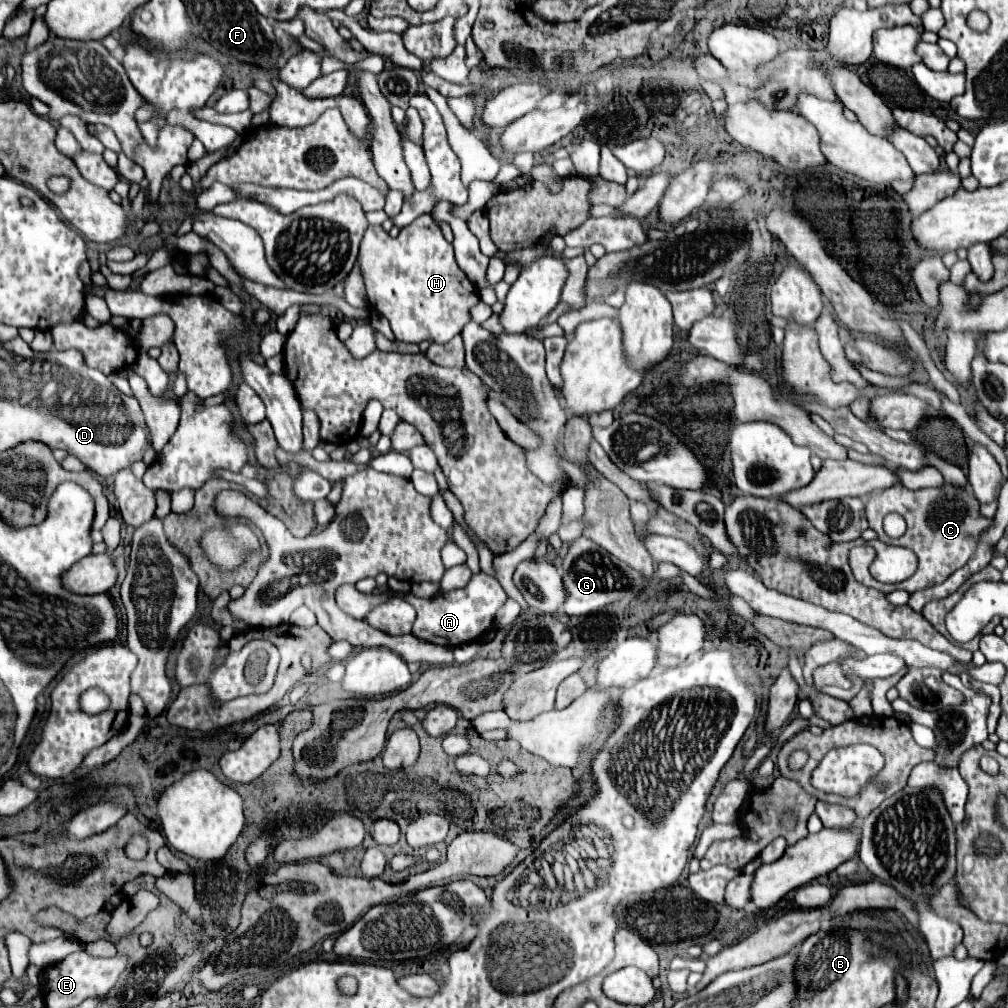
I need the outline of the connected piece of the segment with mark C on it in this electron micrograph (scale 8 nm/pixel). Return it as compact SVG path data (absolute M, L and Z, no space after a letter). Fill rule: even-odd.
M948 482L942 484L942 488L938 486L938 488L908 490L904 486L892 486L888 490L868 494L866 496L866 520L882 542L904 546L910 550L912 550L912 546L916 546L916 556L918 556L918 570L912 578L908 578L900 584L882 584L878 580L874 580L868 572L868 566L874 560L874 550L868 546L852 548L850 566L856 574L856 578L864 586L880 590L880 592L892 592L896 588L906 590L906 592L916 592L920 588L930 588L932 584L944 582L952 572L956 572L956 568L964 566L970 560L970 556L976 552L976 546L978 546L982 534L994 522L992 518L986 518L980 514L980 502L974 496L970 484L966 484L966 488L958 488ZM890 512L898 512L908 524L904 536L900 536L900 538L890 538L882 528L882 520Z

